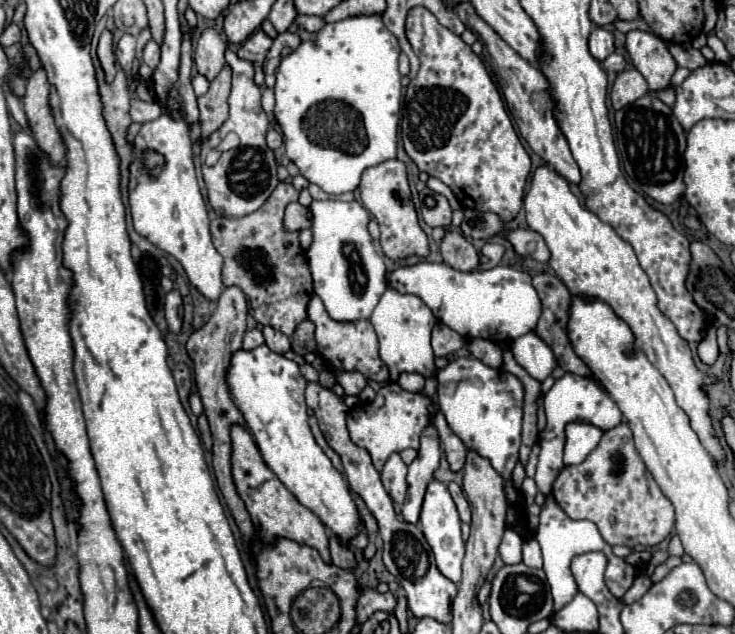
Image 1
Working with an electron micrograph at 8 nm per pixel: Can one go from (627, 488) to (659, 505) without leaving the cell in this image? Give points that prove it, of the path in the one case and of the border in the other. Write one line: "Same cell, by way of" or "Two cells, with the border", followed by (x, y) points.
Same cell, by way of (643, 496)

